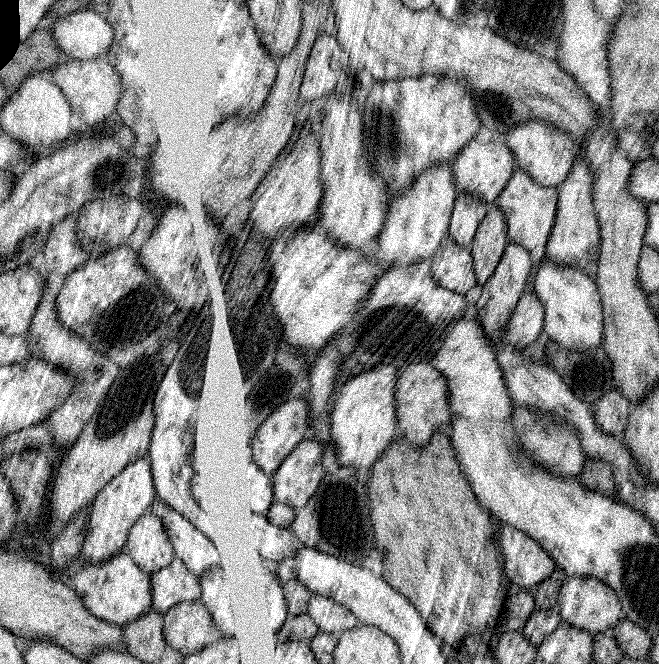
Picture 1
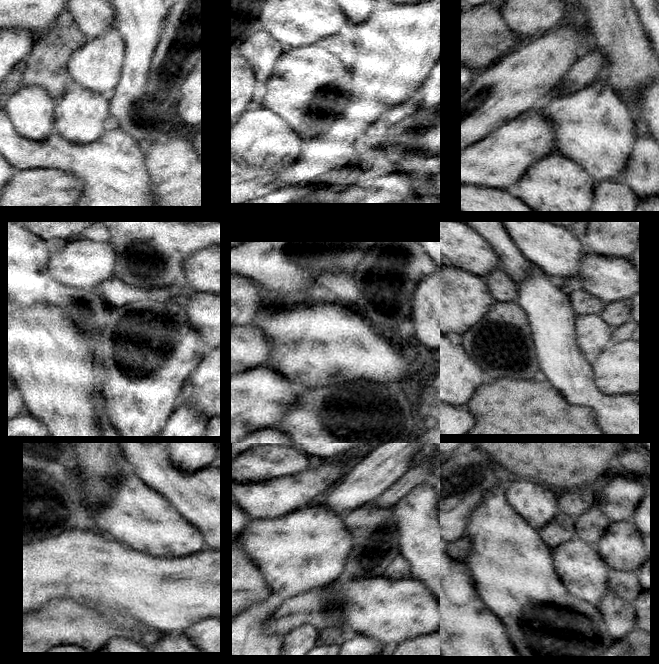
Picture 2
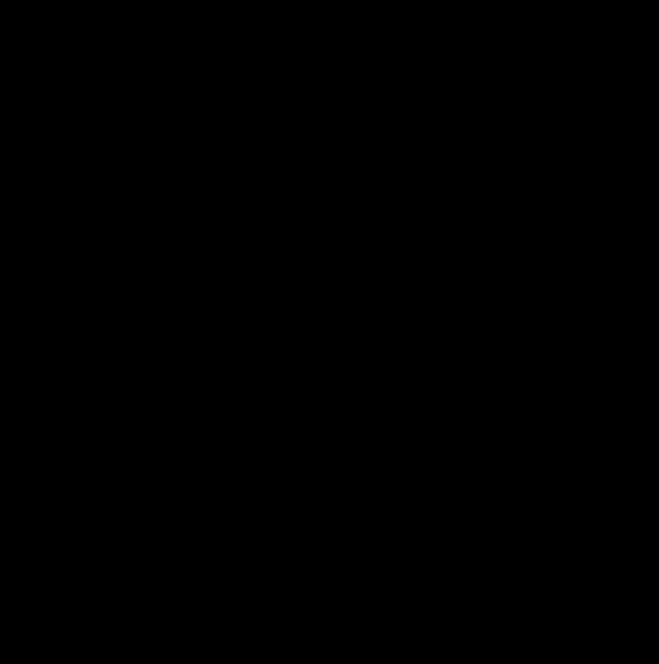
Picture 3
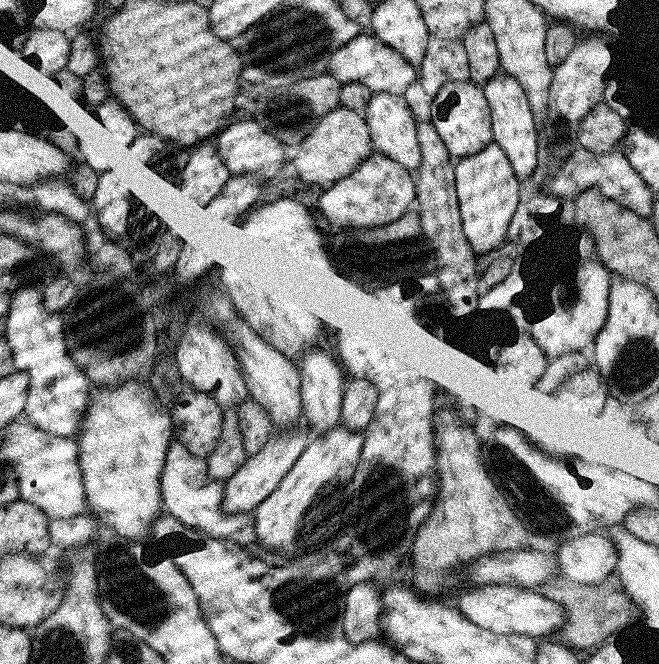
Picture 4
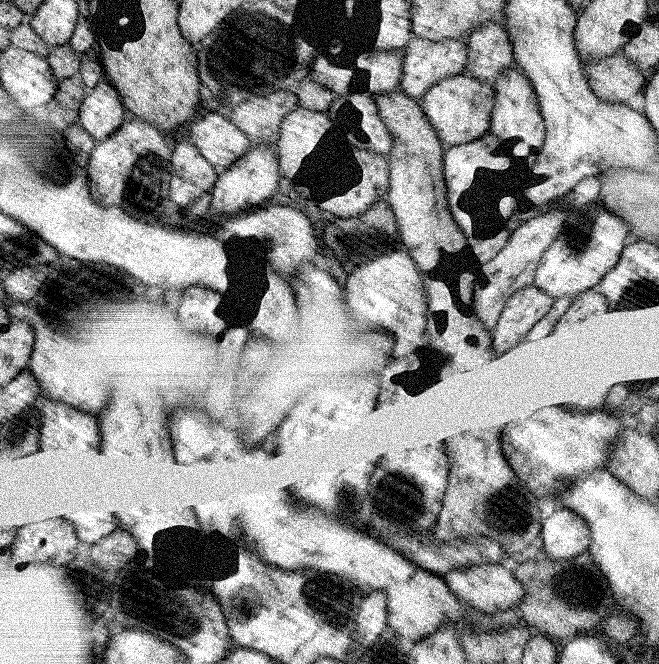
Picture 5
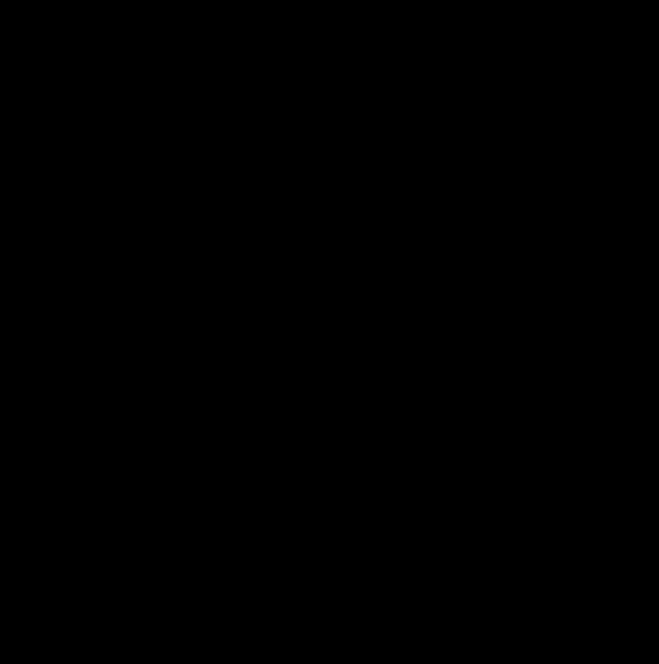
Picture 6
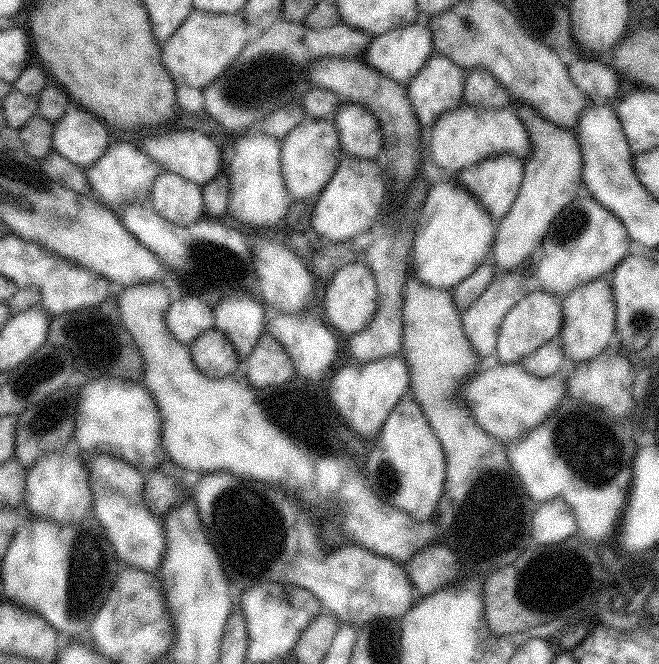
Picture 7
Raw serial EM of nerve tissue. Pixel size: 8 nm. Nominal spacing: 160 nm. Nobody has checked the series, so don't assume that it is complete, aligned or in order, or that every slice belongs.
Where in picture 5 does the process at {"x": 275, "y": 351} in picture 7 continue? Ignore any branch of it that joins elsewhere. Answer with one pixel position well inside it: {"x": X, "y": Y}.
{"x": 257, "y": 357}

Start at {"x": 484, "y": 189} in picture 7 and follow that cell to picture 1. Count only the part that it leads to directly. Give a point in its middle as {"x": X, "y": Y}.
{"x": 116, "y": 589}

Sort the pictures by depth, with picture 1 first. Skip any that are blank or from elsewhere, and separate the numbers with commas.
1, 2, 4, 5, 7

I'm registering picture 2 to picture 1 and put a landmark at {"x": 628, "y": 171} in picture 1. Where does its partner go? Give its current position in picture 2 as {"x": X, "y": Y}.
{"x": 197, "y": 627}

